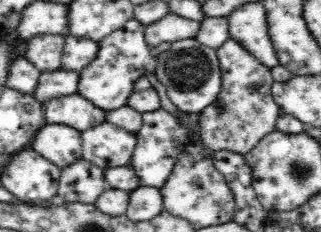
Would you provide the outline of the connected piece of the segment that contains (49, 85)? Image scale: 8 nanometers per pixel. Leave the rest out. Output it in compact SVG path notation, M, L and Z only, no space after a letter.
M67 69L42 72L39 76L39 84L33 92L33 96L43 102L45 99L56 99L62 96L77 93L79 73Z

